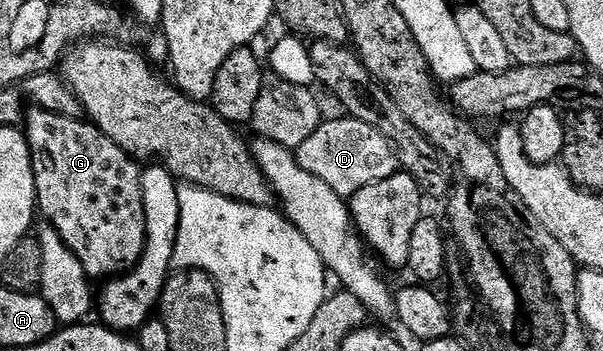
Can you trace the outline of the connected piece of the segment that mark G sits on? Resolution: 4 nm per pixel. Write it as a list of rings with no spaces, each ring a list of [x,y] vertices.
[[[32,106],[25,115],[25,134],[33,177],[35,202],[40,216],[59,234],[61,241],[81,261],[87,278],[106,281],[135,266],[147,244],[145,205],[141,201],[141,167],[121,145],[109,141],[101,129],[82,118],[70,119],[44,107]]]

